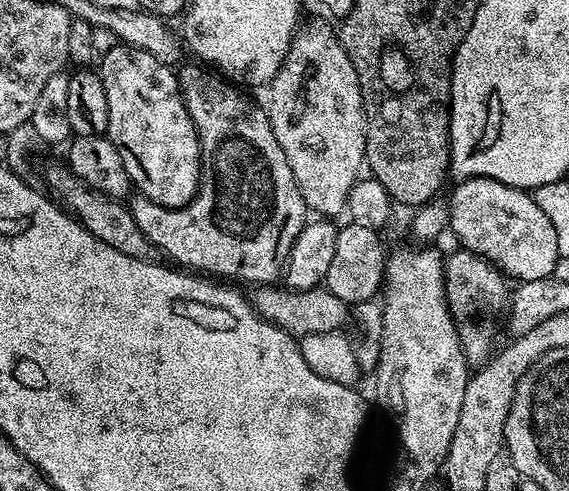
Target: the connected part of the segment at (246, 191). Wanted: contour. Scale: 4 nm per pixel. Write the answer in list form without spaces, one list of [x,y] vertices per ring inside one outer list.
[[[183,66],[178,70],[180,94],[190,112],[190,120],[194,120],[200,141],[200,186],[195,196],[176,210],[149,198],[136,196],[130,202],[134,223],[164,258],[173,258],[168,260],[178,262],[179,267],[203,272],[220,280],[241,278],[253,284],[275,283],[283,275],[290,248],[310,218],[294,172],[290,172],[290,160],[286,160],[286,152],[282,152],[282,144],[278,144],[278,136],[274,136],[268,111],[263,105],[255,106],[219,73],[207,69],[191,70]]]

